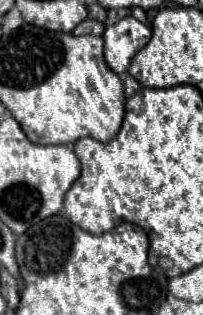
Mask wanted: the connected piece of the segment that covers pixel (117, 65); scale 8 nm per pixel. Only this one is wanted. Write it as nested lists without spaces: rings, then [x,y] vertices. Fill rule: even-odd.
[[[124,17],[104,31],[104,57],[114,73],[124,73],[132,57],[150,41],[152,31],[134,17]]]

